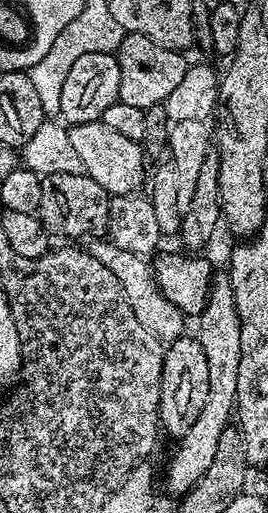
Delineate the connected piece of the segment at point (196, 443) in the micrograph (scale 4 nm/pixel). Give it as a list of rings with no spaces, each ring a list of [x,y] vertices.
[[[220,278],[213,283],[204,311],[199,313],[200,345],[206,350],[206,358],[210,366],[210,394],[206,398],[206,406],[202,406],[202,414],[186,434],[179,437],[180,449],[172,458],[172,473],[168,476],[168,488],[177,494],[191,490],[210,470],[210,462],[214,462],[214,454],[218,450],[218,438],[228,427],[234,416],[236,391],[238,390],[238,362],[240,361],[240,319],[232,286],[227,279]]]

